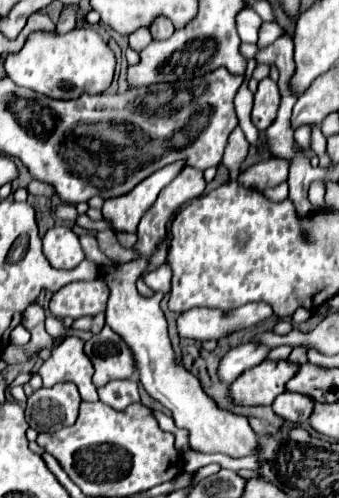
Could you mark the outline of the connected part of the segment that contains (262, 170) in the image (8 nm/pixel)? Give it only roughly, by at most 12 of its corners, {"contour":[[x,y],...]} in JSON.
{"contour":[[260,160],[240,174],[242,186],[266,190],[286,182],[288,166]]}

